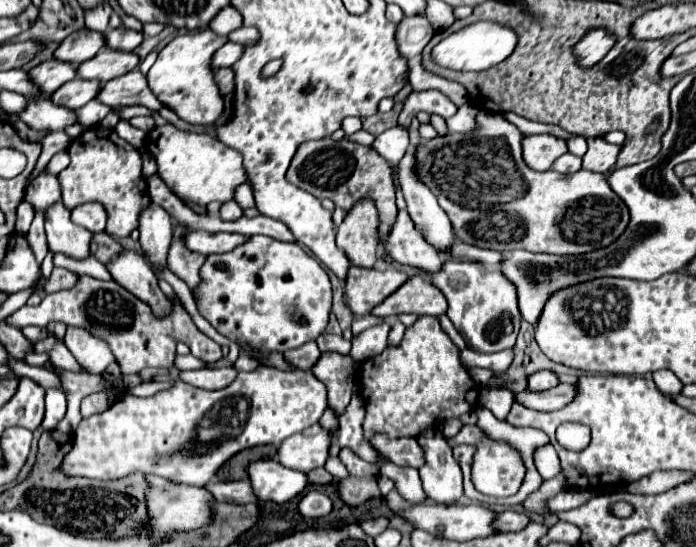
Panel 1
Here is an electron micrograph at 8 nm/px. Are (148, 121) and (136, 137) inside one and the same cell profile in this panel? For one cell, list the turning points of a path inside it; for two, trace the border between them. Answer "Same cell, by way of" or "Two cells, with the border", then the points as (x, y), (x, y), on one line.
Two cells, with the border (128, 121), (132, 126), (135, 126), (136, 128), (139, 128), (140, 130), (143, 130), (147, 133)

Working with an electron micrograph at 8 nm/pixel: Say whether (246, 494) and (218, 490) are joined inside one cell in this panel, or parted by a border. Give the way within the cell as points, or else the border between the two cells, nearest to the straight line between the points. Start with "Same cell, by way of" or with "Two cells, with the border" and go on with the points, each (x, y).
Same cell, by way of (232, 488)

